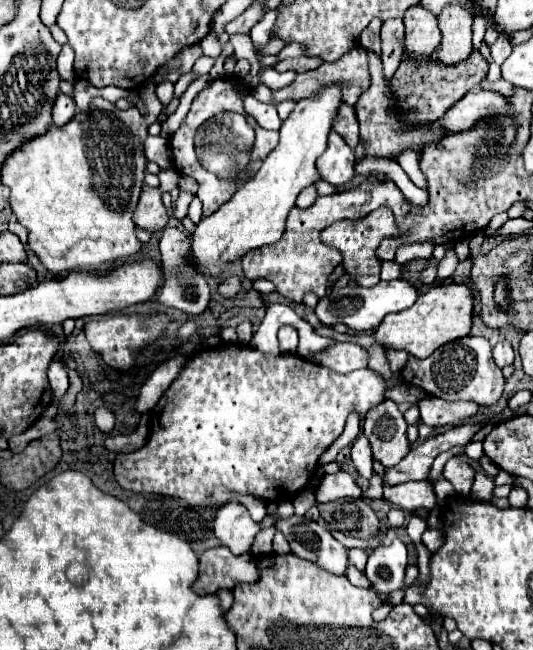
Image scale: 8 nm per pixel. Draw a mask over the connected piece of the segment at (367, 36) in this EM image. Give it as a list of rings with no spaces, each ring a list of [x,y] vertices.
[[[373,20],[361,34],[361,46],[365,50],[371,50],[375,54],[381,54],[381,38],[379,38],[379,30],[381,30],[381,20]]]

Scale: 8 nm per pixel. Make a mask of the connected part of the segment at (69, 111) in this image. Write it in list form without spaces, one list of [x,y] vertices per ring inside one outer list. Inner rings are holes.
[[[59,94],[55,98],[55,104],[53,104],[53,124],[55,126],[63,126],[67,124],[73,116],[75,116],[75,102],[71,96],[65,96],[65,94]]]

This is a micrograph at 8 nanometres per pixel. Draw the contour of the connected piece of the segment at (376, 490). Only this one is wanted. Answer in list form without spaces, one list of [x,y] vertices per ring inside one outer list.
[[[377,474],[369,480],[369,488],[361,496],[363,498],[379,498],[379,496],[383,496],[383,482],[381,482],[381,478]]]

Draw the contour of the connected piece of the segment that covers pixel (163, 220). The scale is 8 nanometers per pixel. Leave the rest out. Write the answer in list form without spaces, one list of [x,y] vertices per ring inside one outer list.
[[[143,186],[133,222],[137,228],[143,228],[147,232],[159,232],[167,226],[167,212],[165,206],[161,202],[161,192],[159,188],[151,188],[151,186]]]

